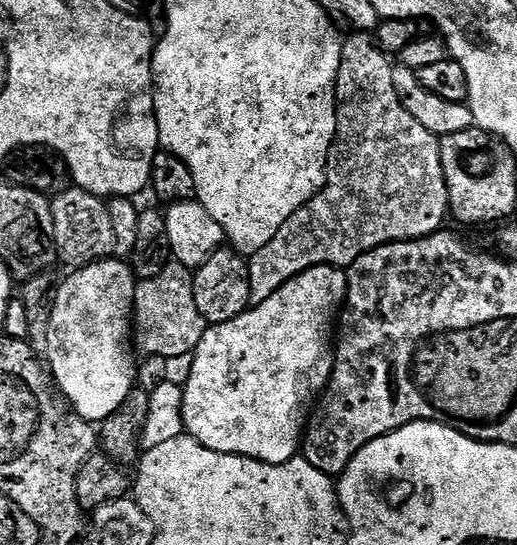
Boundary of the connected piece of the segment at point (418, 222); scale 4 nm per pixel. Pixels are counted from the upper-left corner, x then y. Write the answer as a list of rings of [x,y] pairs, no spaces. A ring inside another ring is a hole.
[[[350,33],[345,36],[336,85],[336,137],[326,162],[326,183],[315,199],[296,209],[296,213],[280,225],[280,233],[276,233],[264,249],[249,256],[251,304],[268,301],[268,297],[272,297],[272,293],[281,289],[289,279],[295,279],[313,267],[346,269],[364,253],[386,243],[423,239],[443,230],[445,223],[442,222],[450,215],[450,198],[444,181],[444,165],[440,161],[442,144],[439,136],[428,133],[428,129],[424,129],[424,125],[404,109],[400,97],[396,97],[396,85],[392,85],[393,72],[391,60],[369,34]]]

